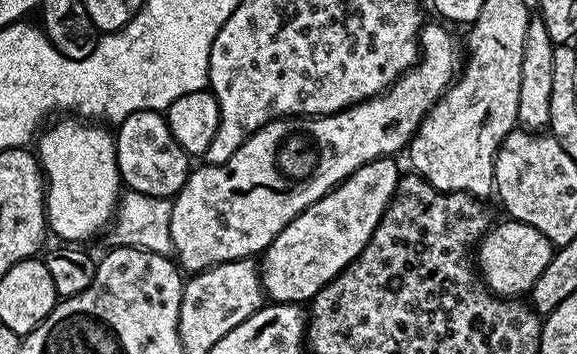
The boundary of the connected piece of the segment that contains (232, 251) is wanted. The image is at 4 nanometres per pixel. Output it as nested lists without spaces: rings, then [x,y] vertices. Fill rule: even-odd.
[[[430,22],[423,23],[420,33],[420,55],[418,57],[418,63],[415,64],[409,72],[405,72],[396,83],[390,85],[381,96],[374,96],[370,100],[362,100],[358,104],[353,104],[350,108],[345,108],[343,112],[334,112],[330,116],[292,116],[289,118],[270,120],[258,132],[253,132],[244,142],[244,146],[240,146],[240,150],[236,150],[236,154],[232,154],[232,158],[228,158],[226,164],[203,163],[201,165],[202,168],[195,167],[193,171],[191,171],[190,177],[184,182],[184,186],[172,200],[171,246],[177,263],[181,265],[187,273],[193,274],[202,272],[205,268],[223,264],[229,260],[244,260],[257,257],[266,251],[267,246],[276,238],[276,234],[280,234],[280,230],[284,230],[284,226],[288,226],[288,222],[292,222],[304,209],[308,206],[312,206],[312,202],[324,198],[324,194],[328,194],[336,185],[347,180],[353,172],[360,170],[360,166],[364,166],[368,162],[378,159],[379,156],[393,157],[395,154],[398,154],[394,152],[400,151],[401,148],[403,151],[403,149],[409,145],[410,139],[414,137],[414,131],[420,126],[420,122],[432,110],[434,103],[438,101],[438,99],[445,94],[447,88],[454,83],[456,73],[459,71],[460,65],[464,60],[464,48],[460,43],[459,37],[457,40],[448,29],[441,28],[441,26],[446,26],[443,26],[441,23],[438,24],[430,24]]]

